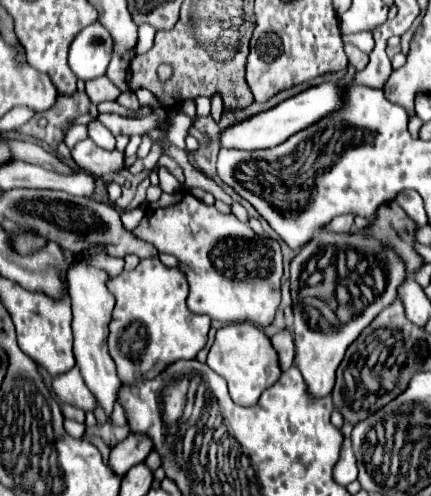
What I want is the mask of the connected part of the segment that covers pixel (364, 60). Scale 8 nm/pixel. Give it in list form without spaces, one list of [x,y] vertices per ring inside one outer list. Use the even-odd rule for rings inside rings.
[[[350,44],[344,46],[344,52],[346,52],[346,56],[348,56],[348,66],[352,66],[356,72],[366,68],[368,64],[368,54],[360,52],[356,46],[350,46]]]

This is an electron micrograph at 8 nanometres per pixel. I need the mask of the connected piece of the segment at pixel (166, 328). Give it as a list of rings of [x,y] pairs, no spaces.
[[[158,258],[140,260],[132,272],[122,272],[112,278],[108,290],[116,298],[108,348],[124,384],[140,378],[154,378],[180,358],[192,360],[206,344],[210,316],[190,312],[186,304],[188,280],[180,268],[168,268]]]

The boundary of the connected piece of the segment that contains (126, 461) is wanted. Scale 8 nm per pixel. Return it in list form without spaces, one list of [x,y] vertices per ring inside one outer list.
[[[130,434],[126,440],[122,440],[120,444],[116,444],[110,450],[108,466],[118,476],[124,476],[132,466],[144,462],[146,456],[150,454],[150,450],[152,450],[152,440],[148,440],[148,436]]]

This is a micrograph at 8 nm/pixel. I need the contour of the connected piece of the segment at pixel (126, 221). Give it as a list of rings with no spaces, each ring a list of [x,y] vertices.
[[[134,208],[134,210],[122,212],[120,220],[122,220],[122,224],[124,224],[126,230],[134,230],[138,226],[138,222],[142,220],[142,216],[144,216],[144,210],[142,208]]]

